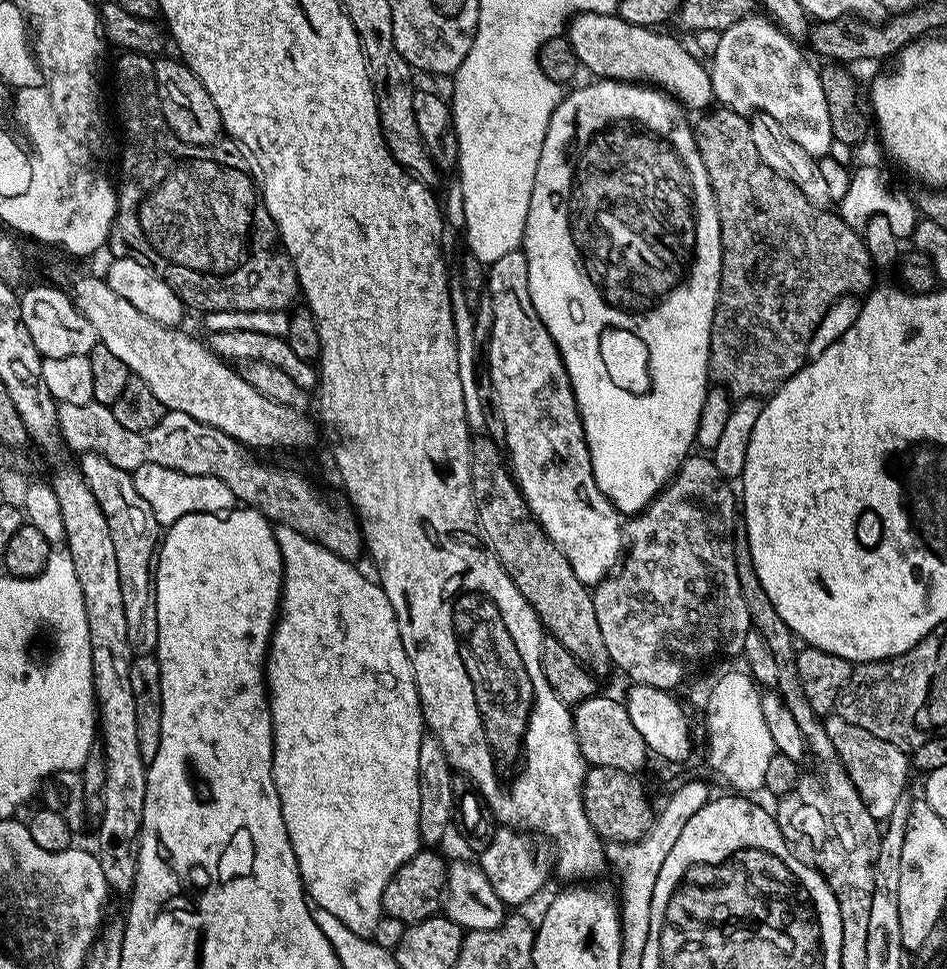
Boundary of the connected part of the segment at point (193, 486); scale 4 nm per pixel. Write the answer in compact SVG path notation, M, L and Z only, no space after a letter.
M147 464L131 469L134 490L150 506L150 514L154 514L156 523L167 526L178 522L178 518L186 518L186 514L223 514L237 507L236 495L226 486L226 482L218 482L213 476L198 474L182 474L178 470L170 470L166 466Z

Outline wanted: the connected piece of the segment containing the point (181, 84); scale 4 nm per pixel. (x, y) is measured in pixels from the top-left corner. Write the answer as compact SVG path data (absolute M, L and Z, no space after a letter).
M160 58L155 61L157 94L161 99L162 114L165 115L170 130L184 145L192 147L193 144L196 148L206 147L207 149L216 144L222 136L224 123L218 114L218 106L214 106L214 98L206 94L206 86L202 86L198 74L194 74L194 70L190 70L183 60L164 59Z

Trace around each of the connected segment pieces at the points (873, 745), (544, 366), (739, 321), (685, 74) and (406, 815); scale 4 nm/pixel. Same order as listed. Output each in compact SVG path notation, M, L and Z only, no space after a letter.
M832 714L824 720L826 734L830 734L830 742L834 744L840 765L846 770L850 782L858 790L866 810L876 821L886 819L904 798L904 786L910 773L910 756L907 751L890 742L882 742L882 738L874 738L870 730L862 730L862 726L854 726L854 722L846 722L838 714Z
M523 250L487 265L486 300L492 303L488 376L496 391L496 408L504 423L502 444L516 485L542 531L570 562L570 570L586 585L601 584L617 571L626 552L622 516L594 482L590 450L566 366L530 302Z
M716 106L705 111L701 116L704 117L698 122L695 121L694 124L696 145L698 146L698 154L702 154L702 162L706 166L710 186L714 190L718 222L720 223L720 237L722 238L720 293L716 299L716 313L714 314L712 333L710 334L710 350L707 352L708 371L711 379L717 385L727 389L733 397L755 396L757 398L767 398L778 391L796 371L804 367L806 363L806 346L812 340L816 327L820 325L826 310L832 303L835 300L841 300L843 296L867 293L873 287L872 272L874 273L874 265L872 256L865 250L864 237L857 229L851 228L835 211L810 202L810 198L806 198L806 194L802 194L802 190L798 190L798 186L794 186L794 182L782 178L782 174L770 170L770 166L766 166L766 162L762 162L762 154L758 154L758 150L754 147L752 125L745 113L735 112L723 106Z
M582 12L572 17L566 35L574 54L580 59L581 69L589 68L593 77L655 86L679 100L685 109L707 109L714 100L711 71L696 61L695 54L682 41L660 31L664 30L634 26L610 12Z
M276 524L275 529L278 550L284 559L284 594L280 597L280 610L272 630L272 641L268 644L266 661L266 691L272 715L274 786L278 790L286 834L290 834L290 846L294 846L294 854L298 858L298 870L307 899L334 914L334 918L350 926L354 934L371 938L384 911L382 894L386 890L386 882L390 882L396 871L422 848L418 830L418 746L422 746L422 738L426 735L424 712L420 708L414 670L410 666L410 658L406 658L406 646L402 646L402 638L398 634L394 606L390 606L390 598L386 598L379 583L375 579L367 580L353 561L343 560L298 530L285 524Z

